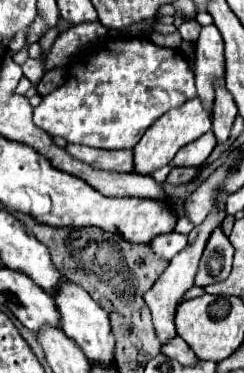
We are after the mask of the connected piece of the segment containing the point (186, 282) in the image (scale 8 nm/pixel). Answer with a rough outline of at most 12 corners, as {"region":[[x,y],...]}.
{"region":[[228,193],[190,231],[184,251],[144,293],[160,343],[176,337],[176,305],[192,287]]}

